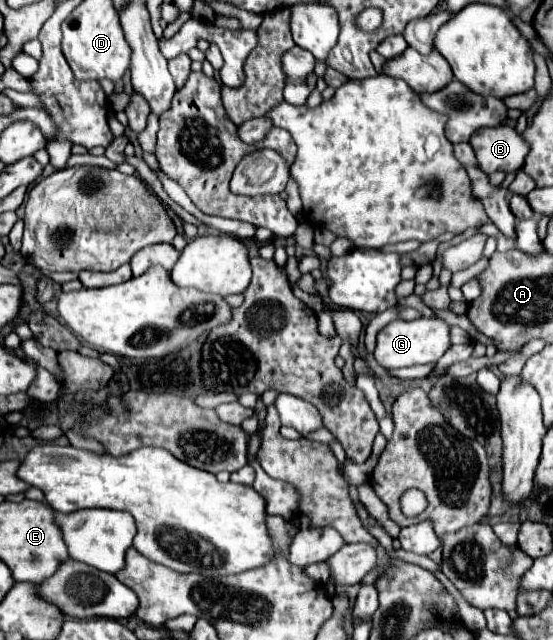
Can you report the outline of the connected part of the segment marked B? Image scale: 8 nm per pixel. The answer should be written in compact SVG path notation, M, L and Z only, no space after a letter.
M507 124L479 128L475 136L471 136L471 146L475 148L475 156L487 174L497 170L515 172L523 168L529 154L529 144L513 126Z

